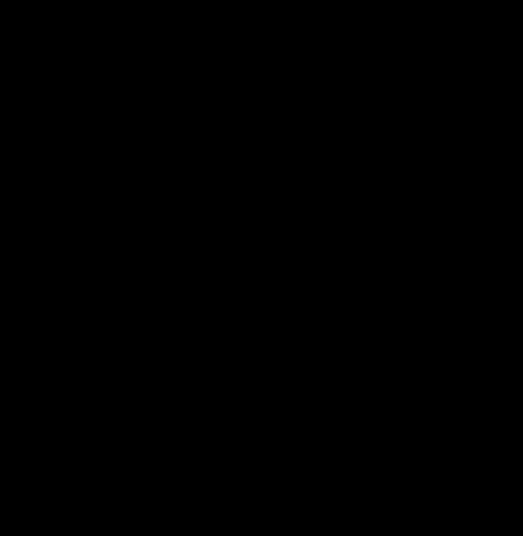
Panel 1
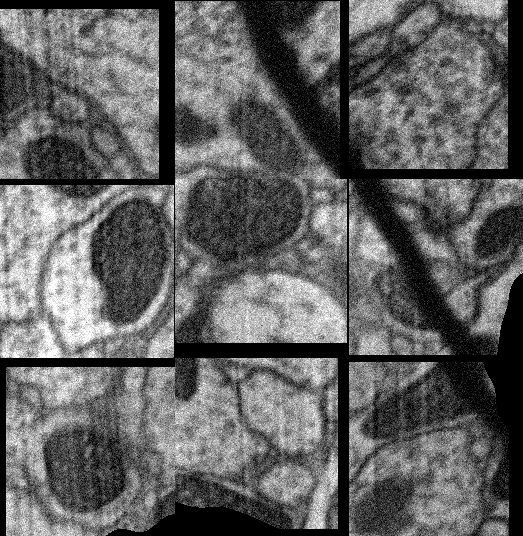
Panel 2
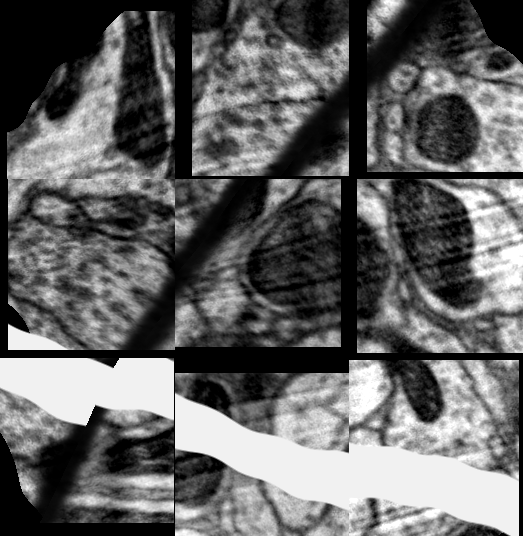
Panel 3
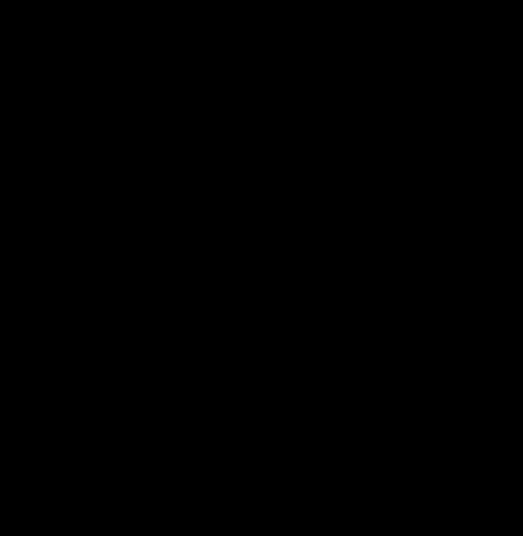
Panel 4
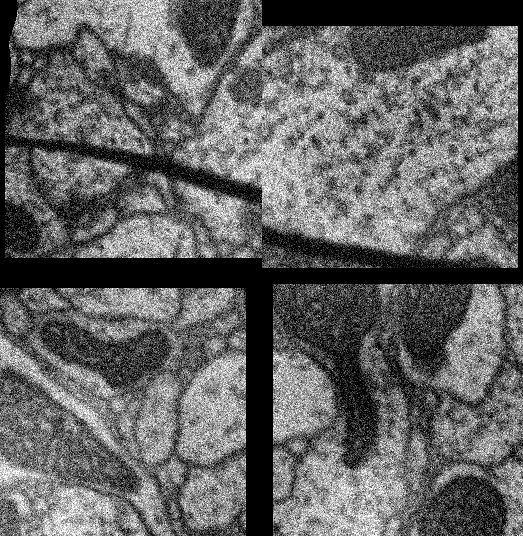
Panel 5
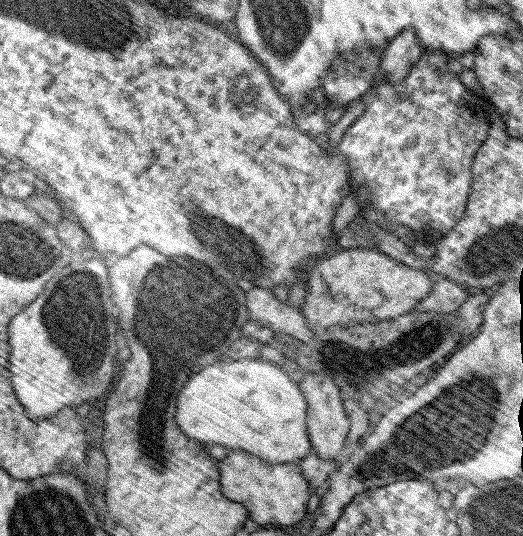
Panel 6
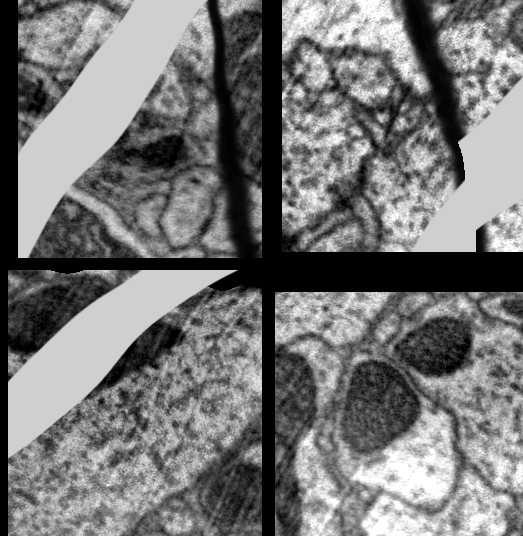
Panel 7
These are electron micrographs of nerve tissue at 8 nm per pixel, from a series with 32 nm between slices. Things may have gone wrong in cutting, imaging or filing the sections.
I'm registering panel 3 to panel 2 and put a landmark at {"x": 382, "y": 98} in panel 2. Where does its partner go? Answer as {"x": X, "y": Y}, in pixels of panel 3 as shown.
{"x": 122, "y": 258}

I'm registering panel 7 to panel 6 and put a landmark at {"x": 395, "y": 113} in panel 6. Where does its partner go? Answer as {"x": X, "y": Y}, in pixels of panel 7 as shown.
{"x": 318, "y": 121}

